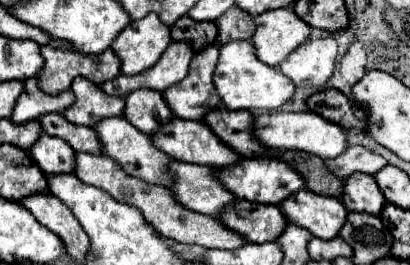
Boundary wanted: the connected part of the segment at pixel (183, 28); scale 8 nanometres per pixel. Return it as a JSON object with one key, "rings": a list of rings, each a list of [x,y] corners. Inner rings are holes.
{"rings":[[[181,16],[171,26],[171,38],[173,42],[191,42],[193,52],[201,52],[205,46],[213,44],[217,36],[217,28],[213,22],[197,22],[189,16]]]}

